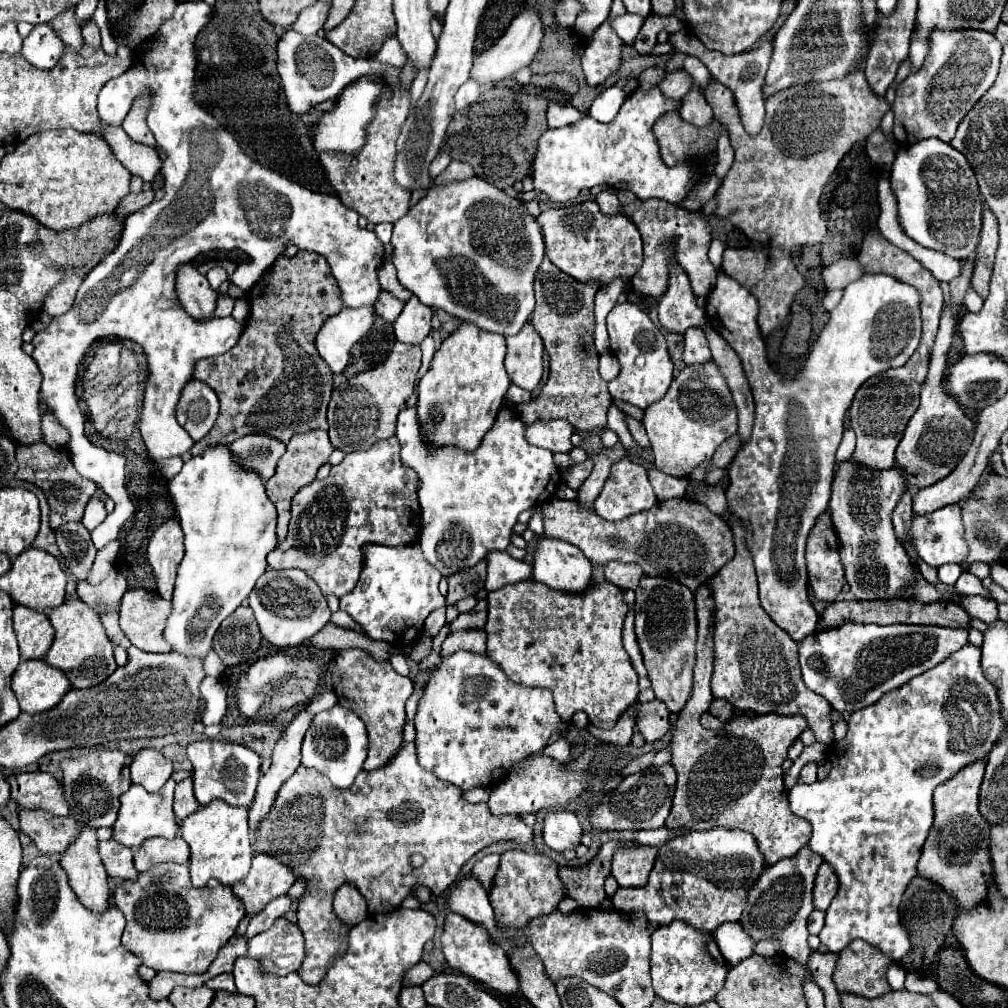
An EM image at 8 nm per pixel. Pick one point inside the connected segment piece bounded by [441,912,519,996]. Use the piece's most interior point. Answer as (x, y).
(467, 948)

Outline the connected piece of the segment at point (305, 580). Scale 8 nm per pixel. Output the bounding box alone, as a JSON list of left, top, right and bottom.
[249,568,331,648]

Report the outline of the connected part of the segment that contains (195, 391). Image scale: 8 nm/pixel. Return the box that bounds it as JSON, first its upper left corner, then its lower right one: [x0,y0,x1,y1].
[177,382,217,442]

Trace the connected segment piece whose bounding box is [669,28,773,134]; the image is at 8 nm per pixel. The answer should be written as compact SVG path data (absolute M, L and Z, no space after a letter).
M687 28L671 34L671 44L675 46L675 50L689 54L689 56L697 56L707 68L709 72L715 76L715 80L721 80L721 84L725 84L727 88L733 90L739 112L741 112L741 122L745 126L747 134L759 134L761 126L763 126L763 118L765 118L765 98L761 94L761 86L765 82L765 74L767 74L767 66L771 62L771 54L773 54L773 42L763 42L761 46L747 50L743 54L735 54L735 56L725 56L713 50L707 50L699 38L695 38L695 34L687 32Z

